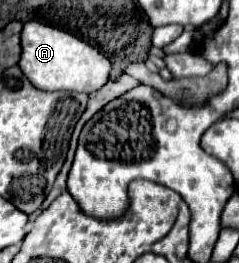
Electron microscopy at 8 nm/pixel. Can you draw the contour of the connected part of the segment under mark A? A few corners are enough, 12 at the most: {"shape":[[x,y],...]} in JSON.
{"shape":[[28,21],[20,69],[44,91],[92,93],[110,79],[106,55]]}

